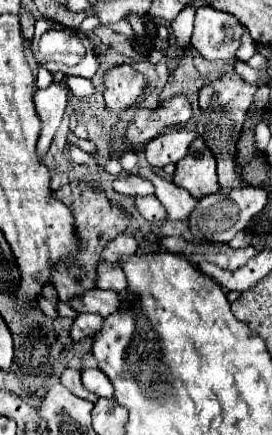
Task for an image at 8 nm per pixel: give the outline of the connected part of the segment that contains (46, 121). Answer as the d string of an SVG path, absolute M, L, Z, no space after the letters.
M52 82L50 88L46 90L38 90L34 94L34 104L36 104L36 112L38 112L38 118L42 122L42 130L40 130L40 138L38 138L38 144L36 144L36 154L38 158L42 158L50 144L52 144L52 138L62 122L62 116L64 116L64 108L68 104L66 100L66 84L56 84Z

